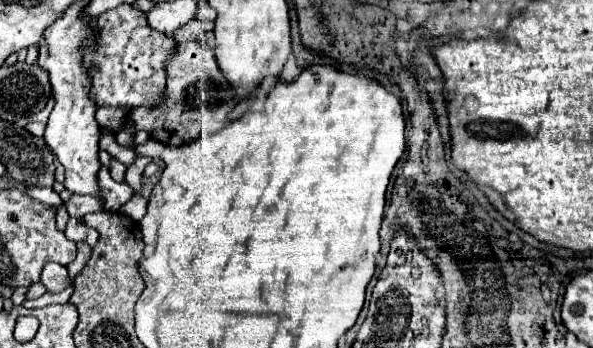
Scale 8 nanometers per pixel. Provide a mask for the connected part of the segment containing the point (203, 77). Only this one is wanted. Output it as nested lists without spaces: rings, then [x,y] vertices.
[[[198,40],[178,44],[174,54],[164,62],[164,70],[168,70],[166,90],[162,94],[164,102],[152,110],[144,106],[132,108],[124,126],[126,132],[136,136],[136,132],[144,130],[158,142],[182,146],[200,134],[212,134],[224,128],[226,114],[234,108],[234,90],[222,76],[210,44],[202,44]]]

